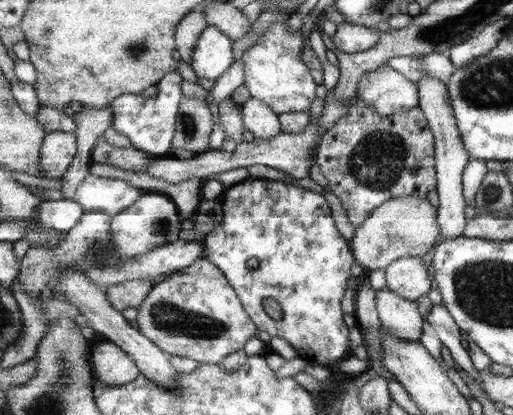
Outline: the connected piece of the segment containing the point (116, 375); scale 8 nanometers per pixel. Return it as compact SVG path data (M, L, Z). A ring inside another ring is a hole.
M103 340L92 347L91 364L94 365L96 379L109 385L130 384L141 375L141 370L138 368L137 363L134 362L134 359L111 341Z

